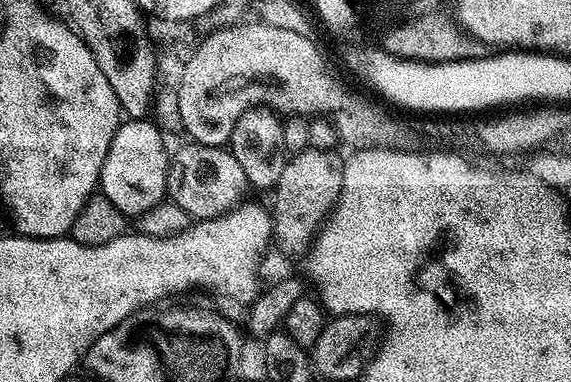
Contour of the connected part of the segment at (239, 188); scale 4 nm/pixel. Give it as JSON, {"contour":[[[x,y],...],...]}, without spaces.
{"contour":[[[186,142],[172,151],[167,166],[167,196],[181,206],[192,221],[212,220],[235,205],[248,189],[245,172],[237,158],[223,146],[209,146],[205,142]]]}

